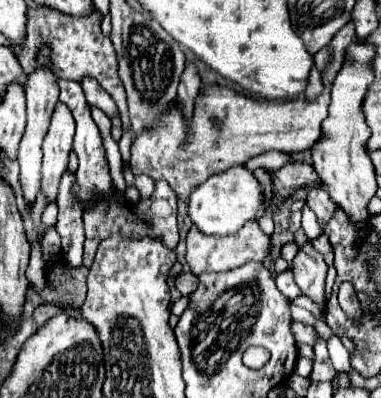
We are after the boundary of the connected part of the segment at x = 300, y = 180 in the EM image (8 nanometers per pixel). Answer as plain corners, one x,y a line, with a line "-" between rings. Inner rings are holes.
288,163
278,171
270,171
272,175
272,185
274,185
274,211
276,211
276,203
284,201
288,195
292,195
292,191
300,189
300,187
308,187
308,185
322,185
322,181
318,181
318,173
314,173
312,165
304,165
304,163

